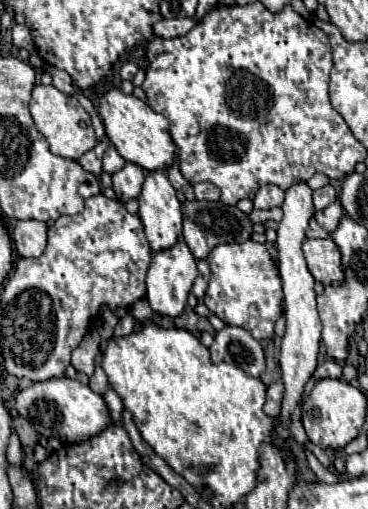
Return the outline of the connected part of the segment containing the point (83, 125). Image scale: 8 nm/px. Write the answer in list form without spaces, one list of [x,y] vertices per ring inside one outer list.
[[[35,85],[33,97],[29,101],[29,111],[35,121],[35,127],[45,135],[49,141],[51,153],[69,157],[69,159],[79,159],[83,153],[93,149],[97,145],[97,137],[93,131],[93,123],[89,113],[79,105],[79,101],[71,95],[61,93],[53,85]]]

